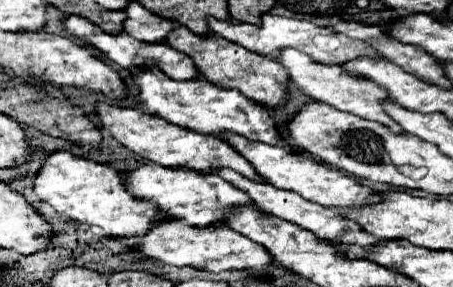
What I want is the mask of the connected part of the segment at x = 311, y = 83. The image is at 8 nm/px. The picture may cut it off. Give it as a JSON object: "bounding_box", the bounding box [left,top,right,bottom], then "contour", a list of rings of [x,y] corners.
{"bounding_box":[277,48,403,134],"contour":[[[293,48],[291,50],[283,50],[283,54],[279,56],[277,62],[283,64],[289,70],[291,82],[299,90],[303,90],[307,96],[311,96],[313,100],[325,102],[325,104],[329,104],[329,106],[333,106],[337,110],[343,110],[343,112],[351,112],[351,114],[355,114],[359,118],[375,120],[375,122],[391,128],[395,134],[403,134],[403,128],[399,124],[395,124],[387,116],[387,112],[383,110],[383,106],[381,106],[383,100],[389,100],[389,92],[383,86],[377,86],[373,80],[349,74],[339,64],[321,64],[321,62],[315,62],[305,52],[299,52],[299,50],[293,50]]]}

